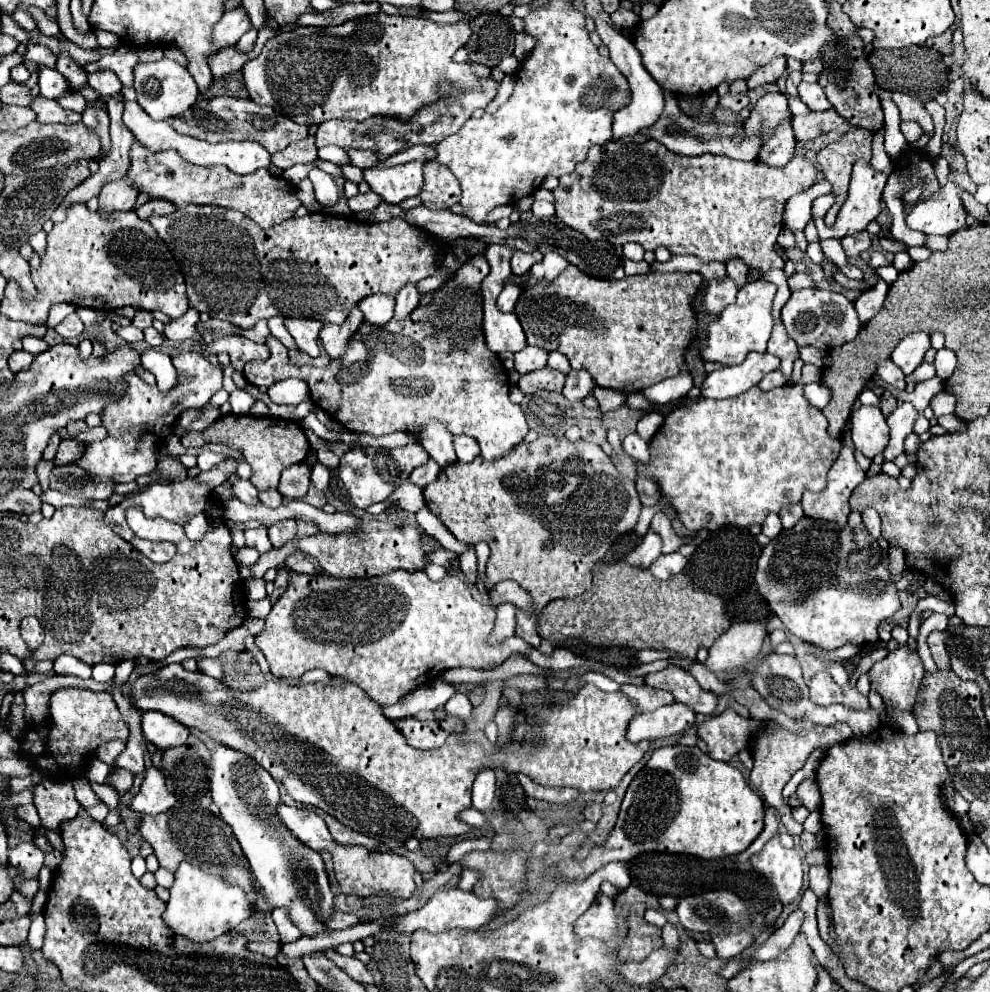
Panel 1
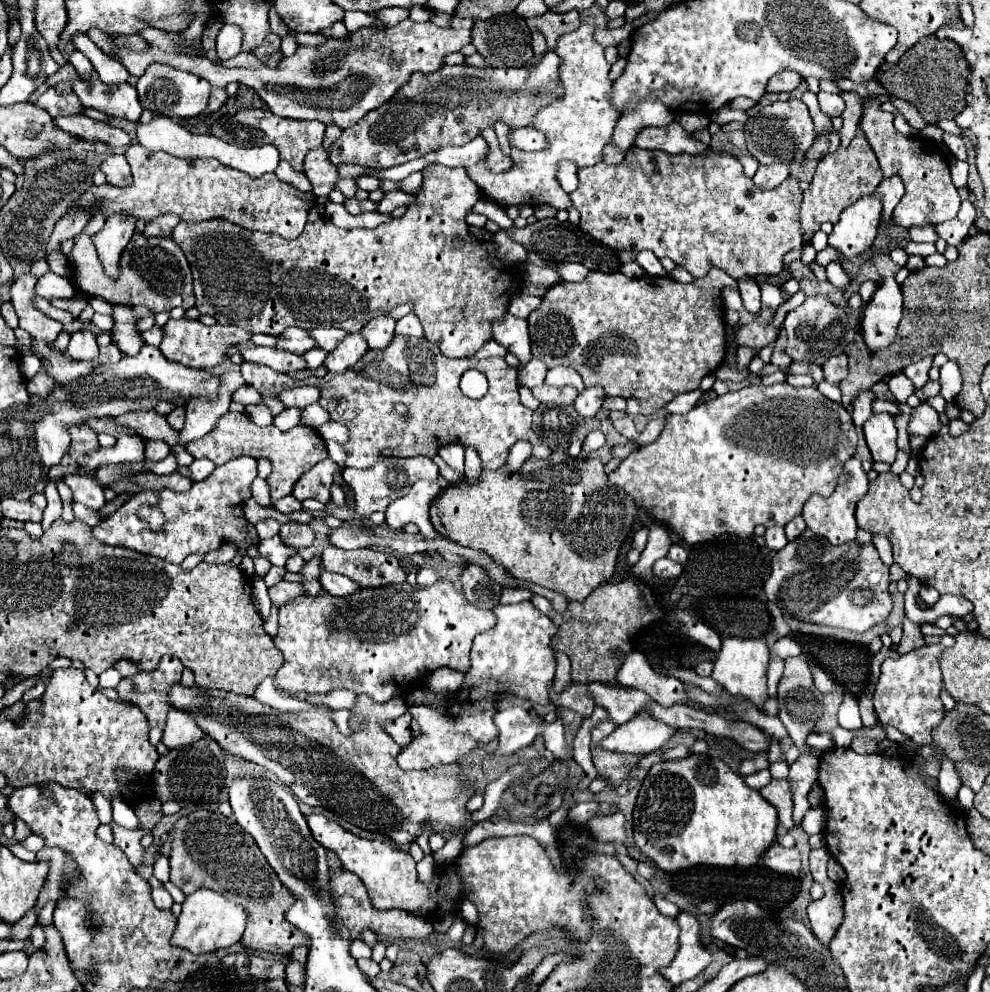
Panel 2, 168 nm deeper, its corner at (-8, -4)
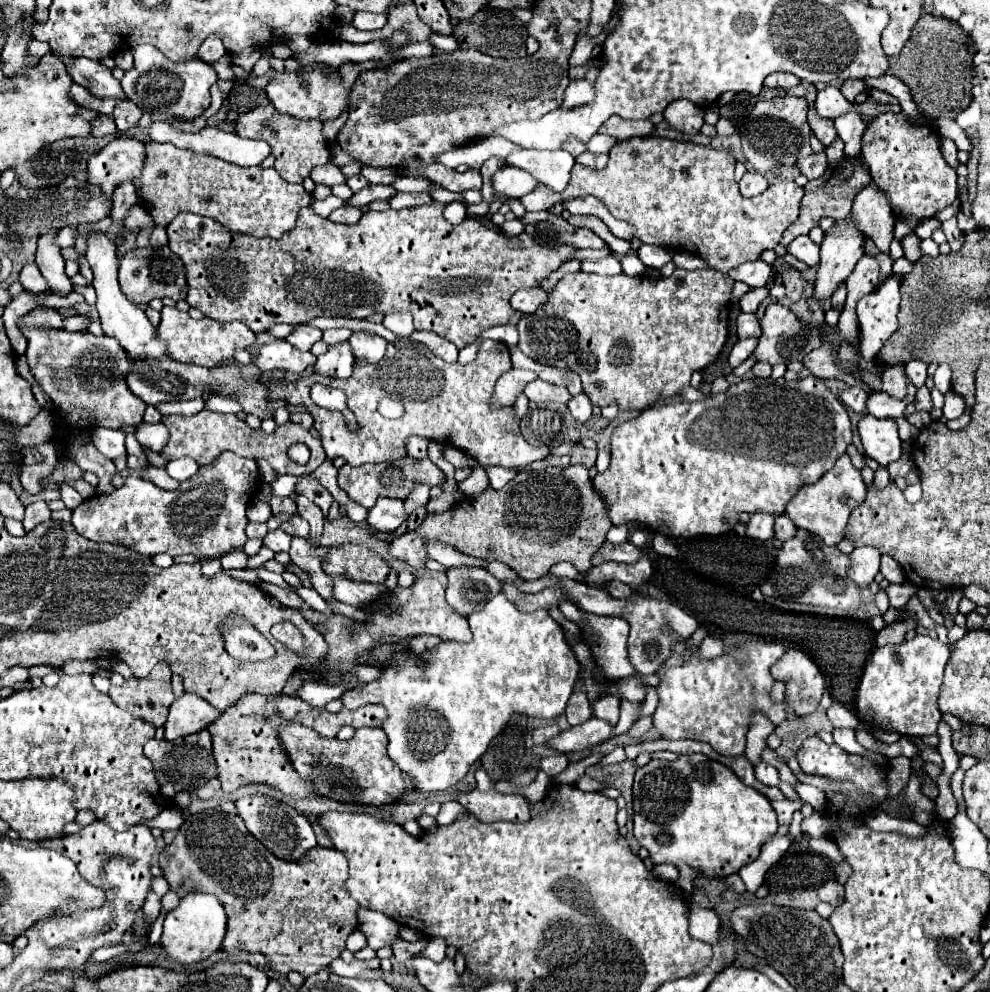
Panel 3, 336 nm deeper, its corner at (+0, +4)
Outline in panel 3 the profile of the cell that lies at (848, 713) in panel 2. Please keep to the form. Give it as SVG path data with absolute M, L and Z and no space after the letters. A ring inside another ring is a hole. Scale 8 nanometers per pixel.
M832 703L828 709L828 719L832 721L834 727L848 727L848 729L856 729L858 727L858 719L854 713L850 713L844 705L840 703Z

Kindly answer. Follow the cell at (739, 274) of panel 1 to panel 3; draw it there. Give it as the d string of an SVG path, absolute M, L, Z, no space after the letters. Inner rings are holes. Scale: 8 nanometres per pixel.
M762 287L762 289L750 289L750 291L746 291L740 297L740 309L744 313L756 313L760 301L766 299L766 297L768 297L768 289L766 287Z

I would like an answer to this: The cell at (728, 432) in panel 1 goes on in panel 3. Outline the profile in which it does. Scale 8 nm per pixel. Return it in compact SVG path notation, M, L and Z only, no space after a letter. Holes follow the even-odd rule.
M806 377L796 381L786 379L740 379L738 383L730 385L726 391L708 395L702 401L672 401L672 403L660 403L644 409L636 419L624 421L614 429L612 435L612 461L610 467L604 473L598 473L594 477L594 487L602 495L602 499L608 505L608 515L614 525L622 525L626 521L638 521L648 525L656 533L664 533L668 537L694 537L697 535L720 535L732 531L740 521L738 515L748 513L770 513L780 515L788 501L800 491L802 485L816 483L824 473L828 473L836 459L846 453L846 447L852 441L852 427L846 413L846 407L840 403L840 399L824 385L818 377Z

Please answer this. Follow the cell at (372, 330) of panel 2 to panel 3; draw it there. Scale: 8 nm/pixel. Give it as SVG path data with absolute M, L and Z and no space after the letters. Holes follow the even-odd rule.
M354 333L350 337L350 345L352 345L352 353L358 361L380 361L386 353L386 339L382 339L380 335L372 335L372 333Z

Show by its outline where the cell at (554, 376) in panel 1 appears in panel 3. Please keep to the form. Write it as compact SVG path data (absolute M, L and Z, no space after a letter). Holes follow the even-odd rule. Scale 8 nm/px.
M534 379L532 383L528 383L526 389L524 389L524 395L530 401L536 401L536 403L546 403L546 401L566 403L572 397L566 387L552 385L552 383L546 383L546 381L540 381L540 379Z

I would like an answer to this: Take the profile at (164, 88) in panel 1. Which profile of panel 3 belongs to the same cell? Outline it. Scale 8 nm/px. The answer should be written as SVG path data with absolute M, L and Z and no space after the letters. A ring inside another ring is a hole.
M136 45L130 51L134 55L134 67L122 77L122 89L130 101L148 111L158 111L160 107L174 103L174 113L188 121L204 113L204 109L210 105L210 85L218 81L218 75L212 69L212 65L200 59L182 63L168 61L168 57L164 57L154 45Z

